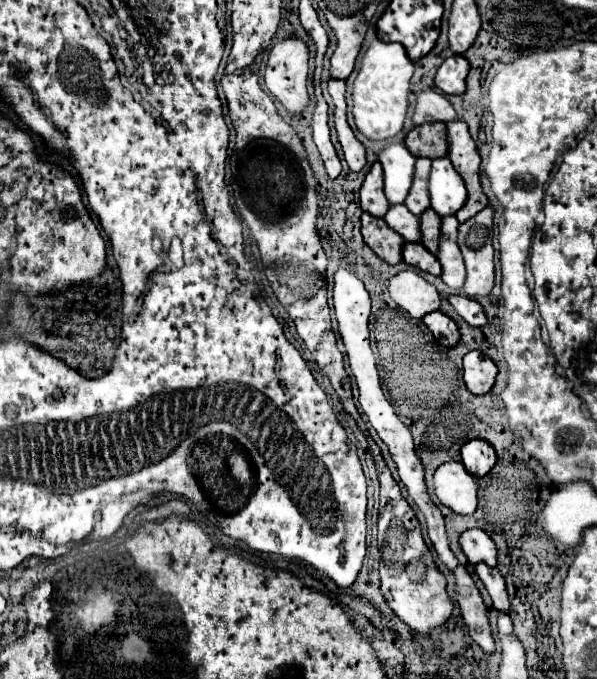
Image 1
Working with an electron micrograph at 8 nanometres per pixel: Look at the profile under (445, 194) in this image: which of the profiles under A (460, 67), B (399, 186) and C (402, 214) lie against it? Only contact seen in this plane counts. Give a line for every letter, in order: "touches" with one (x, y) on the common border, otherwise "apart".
A: apart
B: apart
C: apart

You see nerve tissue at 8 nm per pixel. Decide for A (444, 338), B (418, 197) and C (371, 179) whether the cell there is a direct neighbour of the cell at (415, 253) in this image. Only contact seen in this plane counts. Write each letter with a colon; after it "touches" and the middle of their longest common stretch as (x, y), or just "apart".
A: apart
B: apart
C: apart

